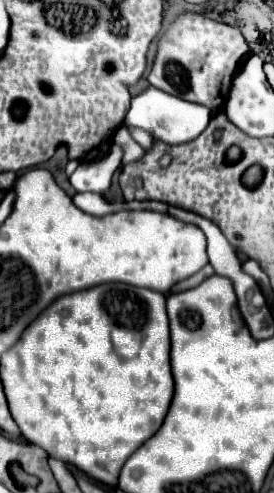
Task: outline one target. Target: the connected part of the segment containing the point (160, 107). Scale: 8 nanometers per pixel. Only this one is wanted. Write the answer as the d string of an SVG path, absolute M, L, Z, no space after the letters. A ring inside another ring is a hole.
M141 92L135 98L131 98L131 108L127 112L125 124L143 128L143 130L153 130L153 136L161 142L183 144L183 142L195 140L207 128L209 118L211 118L209 108L205 108L201 104L193 104L193 102L181 100L177 96L143 96L143 92Z

